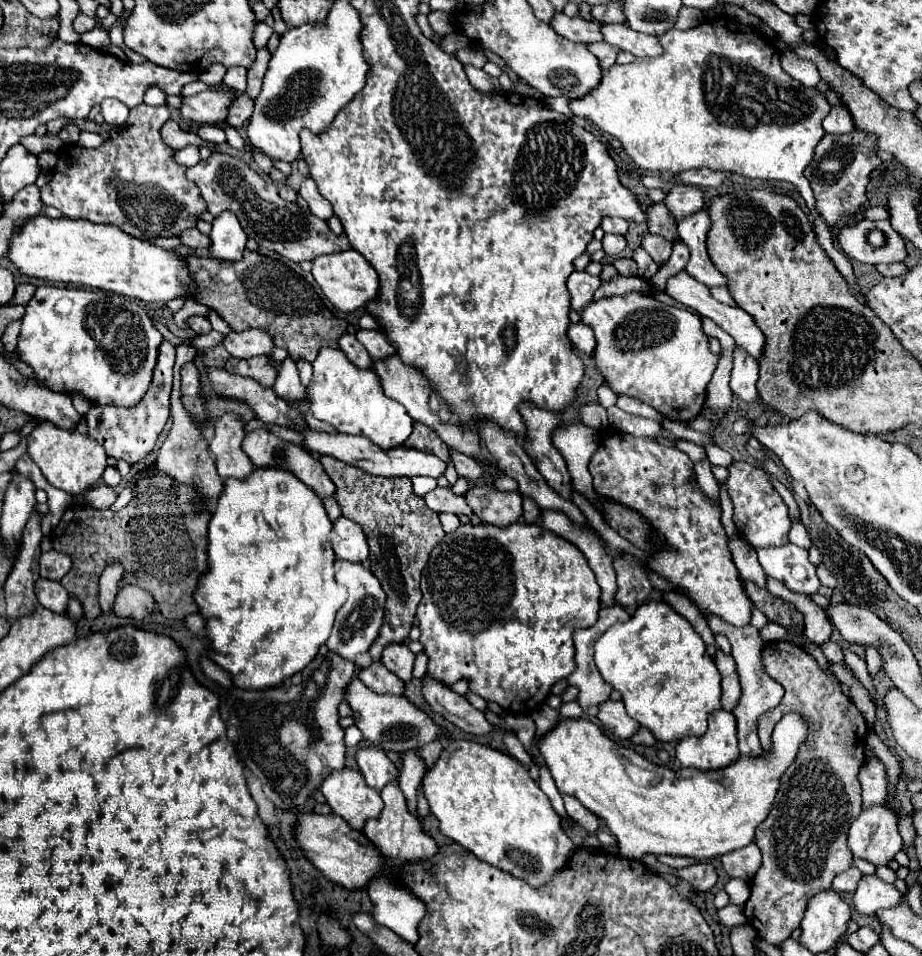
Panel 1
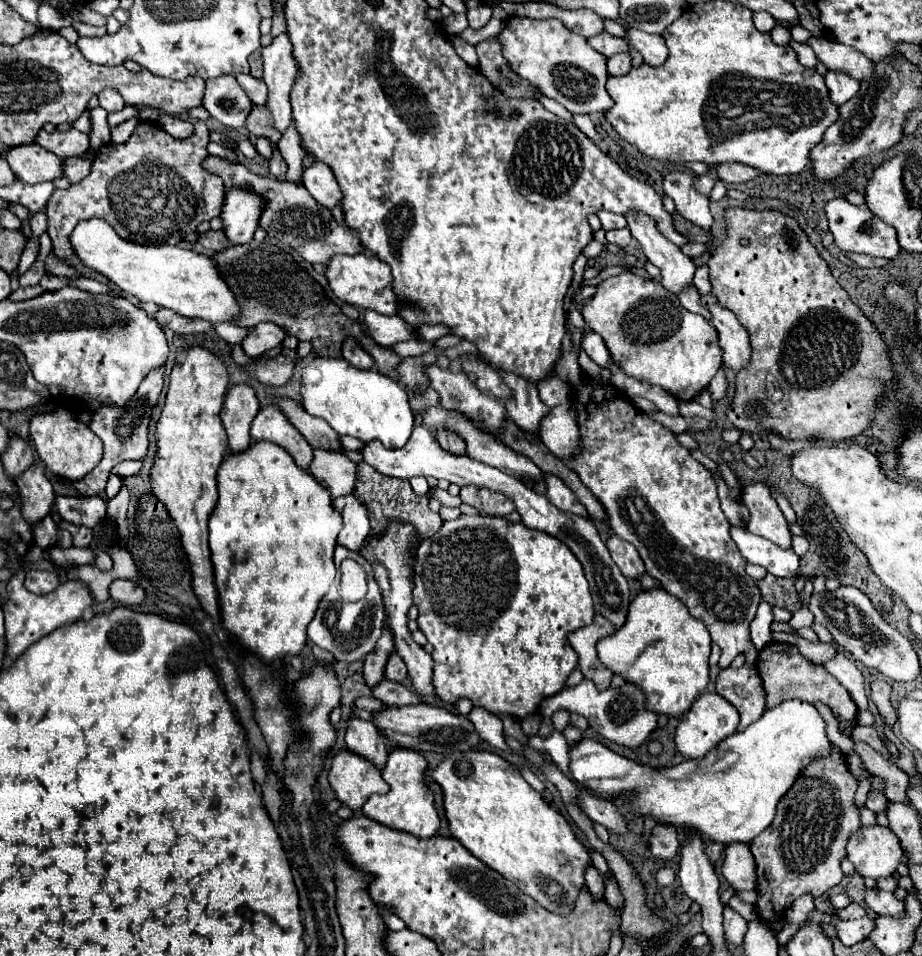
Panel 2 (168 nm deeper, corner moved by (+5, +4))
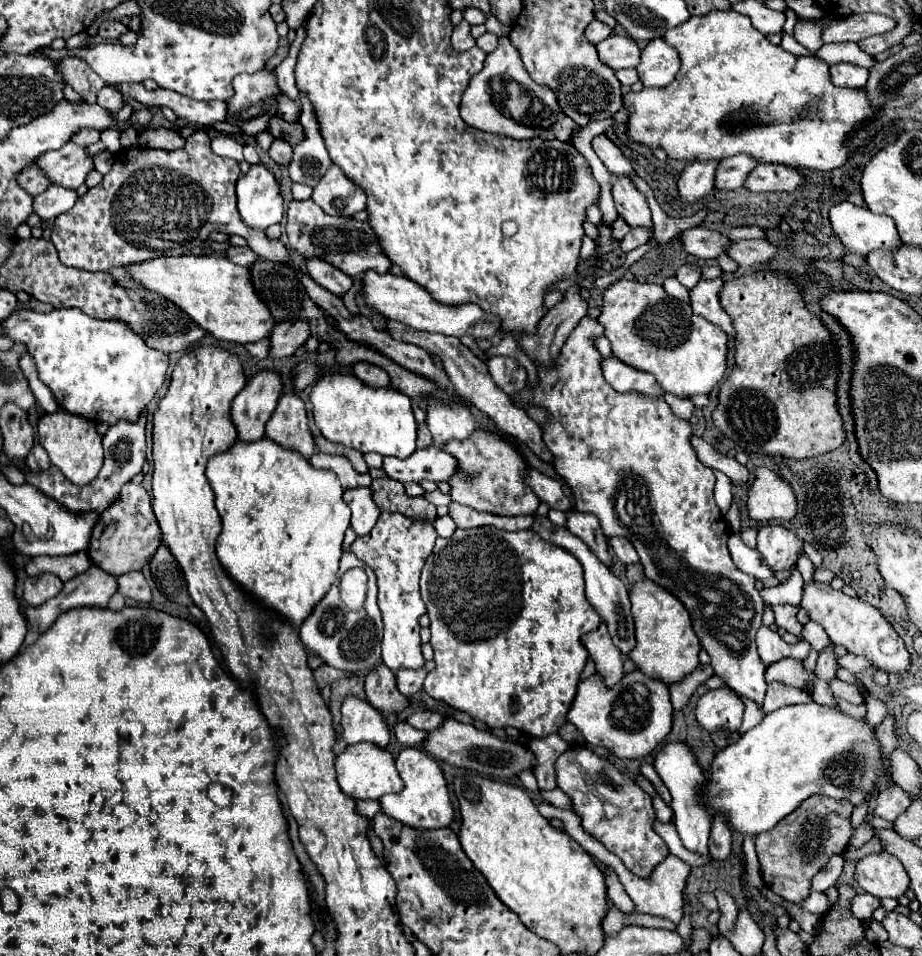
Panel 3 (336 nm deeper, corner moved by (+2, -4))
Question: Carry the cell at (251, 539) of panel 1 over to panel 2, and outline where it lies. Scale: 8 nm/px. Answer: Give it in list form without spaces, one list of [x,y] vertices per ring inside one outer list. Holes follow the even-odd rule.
[[[258,442],[240,454],[226,456],[216,480],[218,502],[210,514],[208,528],[222,628],[230,632],[240,652],[254,654],[266,664],[298,656],[308,640],[306,628],[336,578],[332,554],[336,536],[342,530],[342,518],[332,510],[328,490],[300,470],[284,448],[270,442]]]

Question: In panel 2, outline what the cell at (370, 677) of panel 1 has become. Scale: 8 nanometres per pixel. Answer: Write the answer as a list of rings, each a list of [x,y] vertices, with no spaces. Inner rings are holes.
[[[386,678],[380,680],[372,688],[372,696],[378,698],[378,700],[382,700],[388,706],[402,706],[402,704],[418,704],[420,702],[418,694],[414,694],[412,690],[404,688],[402,684],[386,680]]]

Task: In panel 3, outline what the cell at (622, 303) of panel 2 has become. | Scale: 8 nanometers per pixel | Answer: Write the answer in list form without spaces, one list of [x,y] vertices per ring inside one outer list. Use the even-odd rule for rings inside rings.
[[[633,280],[615,282],[605,290],[603,314],[599,316],[599,322],[605,326],[605,336],[611,342],[615,358],[637,370],[653,374],[659,386],[675,396],[691,398],[695,394],[709,394],[727,370],[727,334],[701,316],[695,316],[689,304],[669,298],[669,294],[657,284],[637,284]]]

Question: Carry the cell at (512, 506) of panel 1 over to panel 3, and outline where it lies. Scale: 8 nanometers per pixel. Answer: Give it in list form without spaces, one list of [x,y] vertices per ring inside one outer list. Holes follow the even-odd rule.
[[[479,428],[467,440],[449,440],[449,444],[443,444],[439,448],[455,456],[459,464],[459,472],[455,472],[451,480],[447,480],[447,484],[451,486],[449,496],[453,498],[453,502],[497,516],[535,514],[541,500],[525,484],[525,474],[529,472],[529,466],[517,444],[513,444],[509,436]]]

